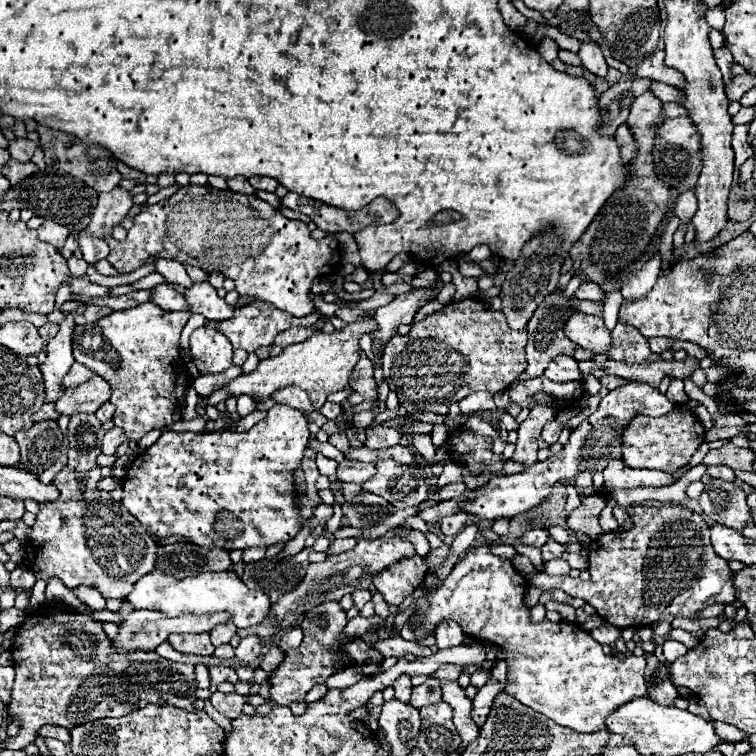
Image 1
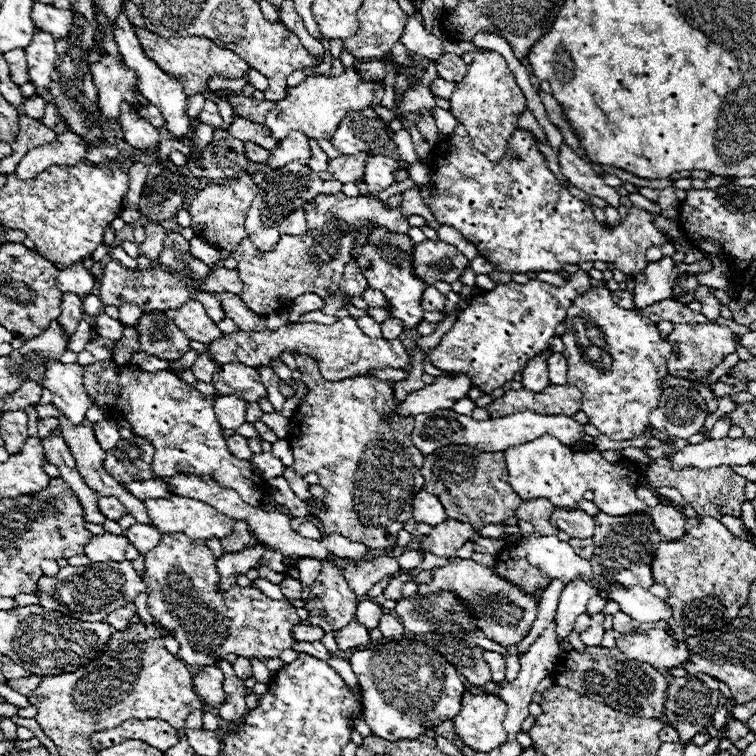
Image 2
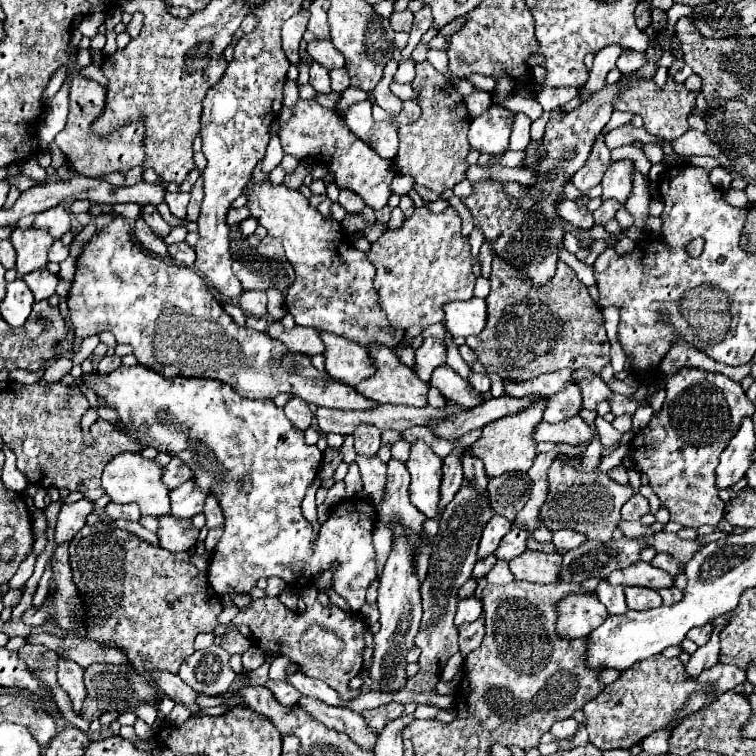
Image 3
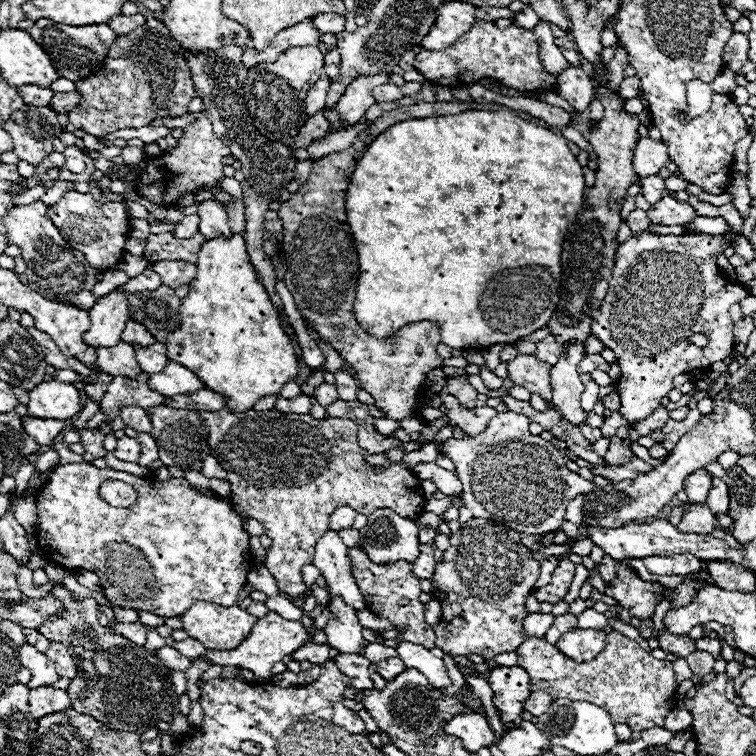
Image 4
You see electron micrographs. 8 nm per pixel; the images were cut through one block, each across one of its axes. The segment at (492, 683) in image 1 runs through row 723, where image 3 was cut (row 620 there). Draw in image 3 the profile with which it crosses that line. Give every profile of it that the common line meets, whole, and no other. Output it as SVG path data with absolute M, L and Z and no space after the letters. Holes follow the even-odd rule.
M480 614L478 620L458 628L460 630L460 652L462 656L468 656L474 648L480 646L482 638L484 638L484 616Z

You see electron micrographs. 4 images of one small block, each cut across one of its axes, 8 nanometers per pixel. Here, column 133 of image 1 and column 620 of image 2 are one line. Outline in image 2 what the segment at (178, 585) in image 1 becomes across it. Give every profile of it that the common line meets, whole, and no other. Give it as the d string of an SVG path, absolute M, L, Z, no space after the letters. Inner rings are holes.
M630 588L630 590L602 590L602 598L614 600L620 608L638 622L654 622L654 620L670 620L672 606L644 588Z

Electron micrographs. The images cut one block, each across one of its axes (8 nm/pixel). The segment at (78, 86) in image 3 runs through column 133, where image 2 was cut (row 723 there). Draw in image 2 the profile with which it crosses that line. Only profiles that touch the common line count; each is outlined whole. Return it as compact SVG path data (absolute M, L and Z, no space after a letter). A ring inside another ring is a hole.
M132 718L116 728L94 732L90 740L96 750L104 750L104 748L116 746L116 744L122 744L126 740L146 740L152 746L156 746L158 750L168 750L180 742L180 736L178 736L176 728L172 728L164 720L156 720L156 718L134 720Z

